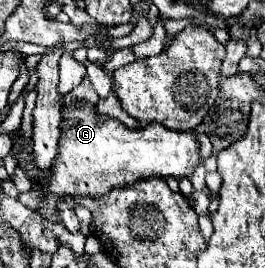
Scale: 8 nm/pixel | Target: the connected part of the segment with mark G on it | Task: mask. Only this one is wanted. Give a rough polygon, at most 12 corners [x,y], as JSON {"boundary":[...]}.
{"boundary":[[90,101],[62,109],[46,189],[100,197],[190,177],[194,131],[130,129]]}

